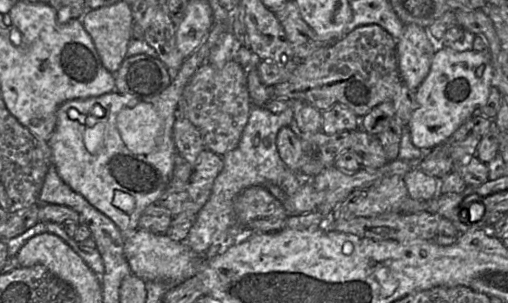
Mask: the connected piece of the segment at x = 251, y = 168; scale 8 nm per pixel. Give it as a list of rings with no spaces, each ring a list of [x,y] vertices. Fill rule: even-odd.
[[[294,105],[288,107],[281,113],[272,113],[263,106],[252,106],[248,122],[242,132],[238,146],[234,150],[227,152],[224,156],[221,156],[224,161],[223,169],[214,180],[210,197],[197,213],[196,221],[189,230],[186,243],[196,253],[202,257],[211,259],[215,255],[226,251],[226,249],[235,242],[239,242],[245,233],[254,233],[245,231],[244,228],[237,223],[236,214],[234,211],[234,202],[236,197],[248,187],[257,185],[263,186],[266,183],[274,183],[277,186],[281,184],[288,168],[281,159],[277,149],[277,134],[278,131],[285,126],[290,126],[300,138],[301,131],[296,125],[296,121],[294,119]]]

